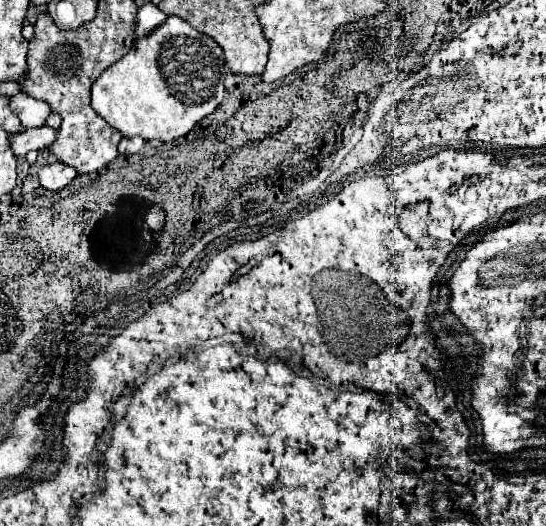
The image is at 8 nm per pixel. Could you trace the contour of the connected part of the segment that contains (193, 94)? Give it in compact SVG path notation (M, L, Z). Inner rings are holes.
M169 15L165 25L159 25L149 33L149 37L141 37L135 41L131 51L121 57L121 61L109 65L105 73L95 81L91 89L91 105L97 115L101 115L111 127L117 127L123 137L143 137L173 141L177 137L187 135L203 117L215 111L215 107L223 101L223 79L225 79L225 59L221 47L207 37L205 33L193 29L181 17Z

